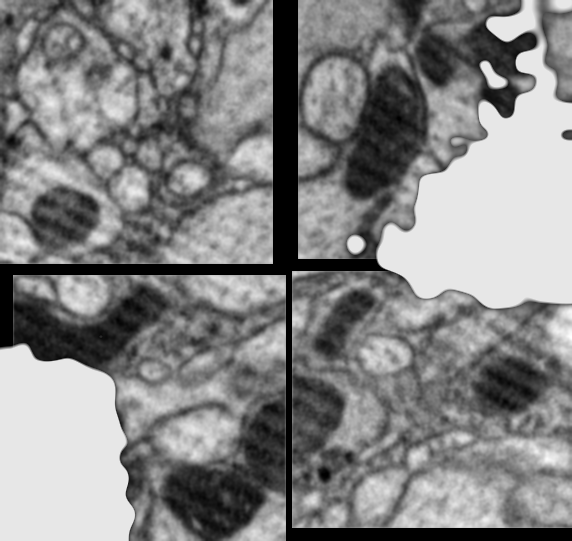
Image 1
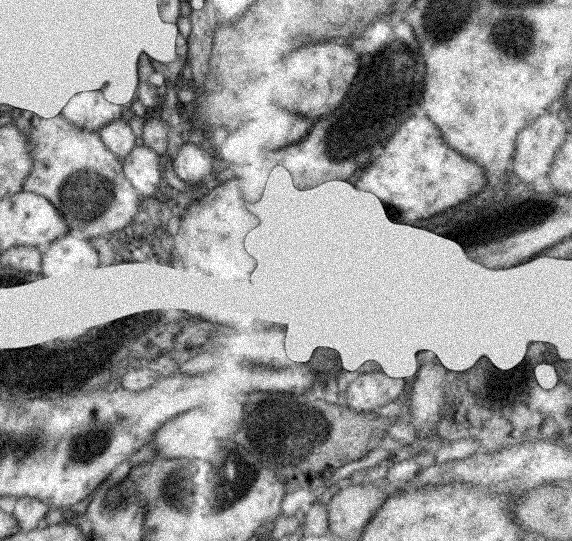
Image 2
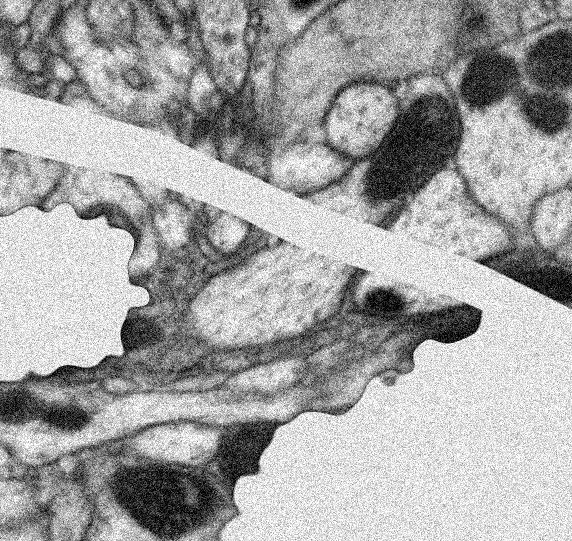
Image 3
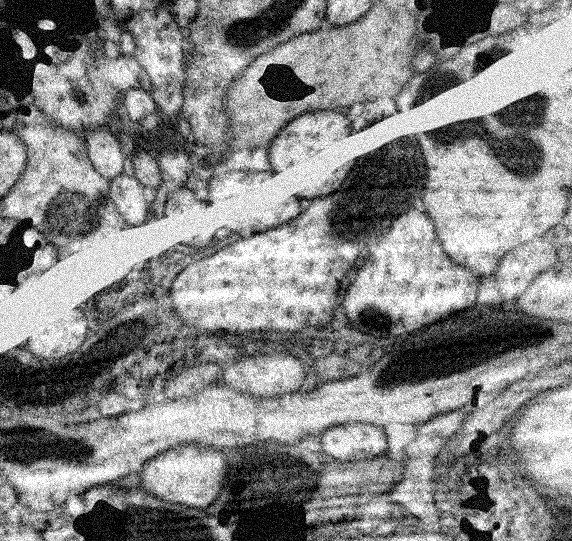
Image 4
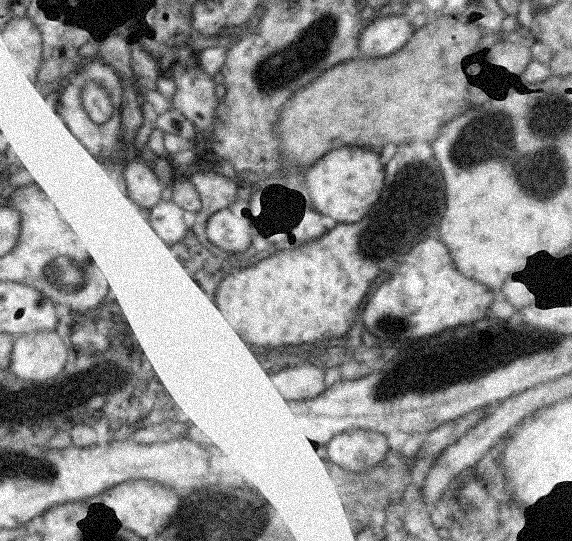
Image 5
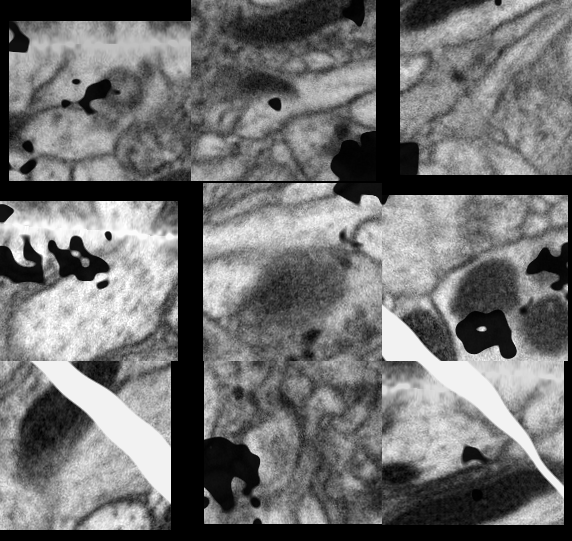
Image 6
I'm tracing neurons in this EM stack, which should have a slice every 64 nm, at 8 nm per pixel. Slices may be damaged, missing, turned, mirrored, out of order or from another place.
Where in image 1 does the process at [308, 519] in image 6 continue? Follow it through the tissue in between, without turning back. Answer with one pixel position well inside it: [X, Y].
[106, 161]

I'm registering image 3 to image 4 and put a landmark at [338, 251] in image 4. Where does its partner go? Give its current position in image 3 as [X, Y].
[376, 205]

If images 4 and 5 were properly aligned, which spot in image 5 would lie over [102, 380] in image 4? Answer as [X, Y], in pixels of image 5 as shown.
[78, 411]

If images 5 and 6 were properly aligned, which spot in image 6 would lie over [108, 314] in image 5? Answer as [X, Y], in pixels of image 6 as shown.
[174, 125]

